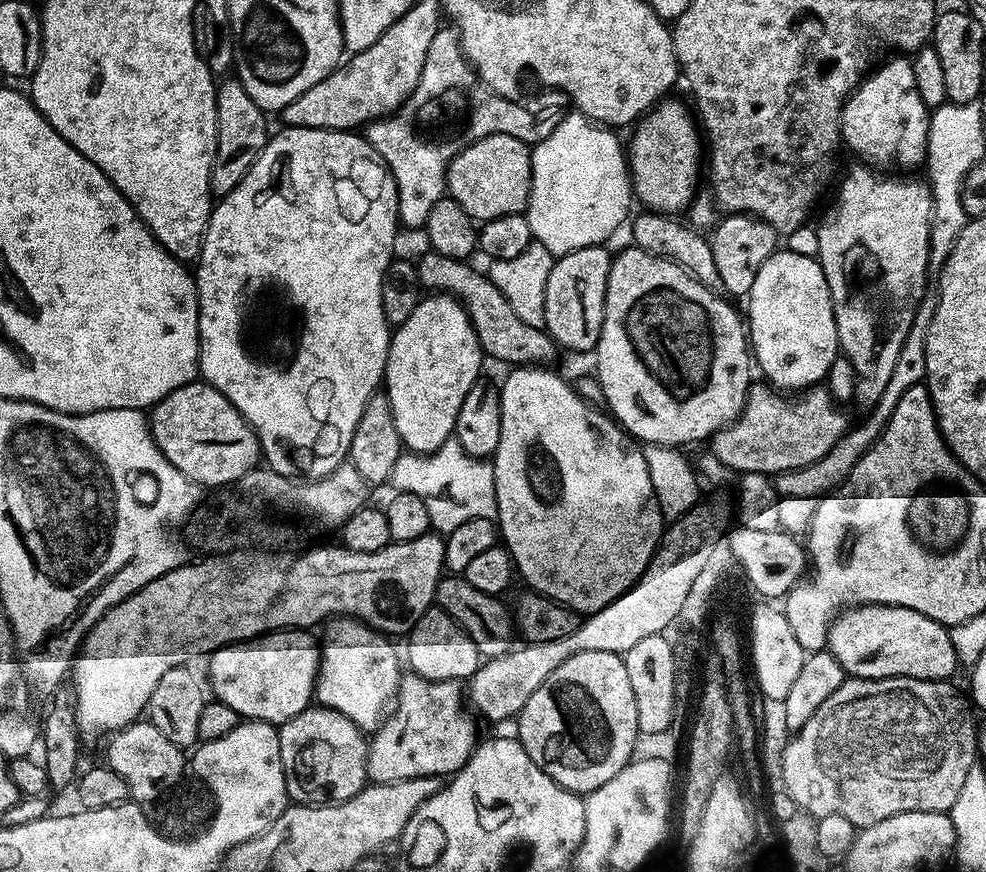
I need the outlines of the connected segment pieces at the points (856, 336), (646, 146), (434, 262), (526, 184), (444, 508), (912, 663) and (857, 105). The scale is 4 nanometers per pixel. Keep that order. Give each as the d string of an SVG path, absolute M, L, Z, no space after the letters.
M868 166L852 168L844 176L836 201L828 208L816 228L818 234L818 259L826 274L832 299L834 322L838 330L840 352L854 366L856 394L854 404L870 410L882 398L886 382L894 371L894 361L910 326L914 322L916 307L924 293L930 250L932 194L927 183L920 180L899 180L896 174L881 174Z
M672 99L657 103L635 125L632 145L629 143L626 148L635 199L639 203L641 200L647 211L661 214L678 214L676 212L683 208L685 211L697 195L696 179L700 176L702 136L697 121L691 111L688 113L678 101Z
M431 250L425 251L425 253L425 256L418 260L416 264L416 274L420 279L421 289L443 290L463 303L465 310L468 312L468 320L471 322L480 343L481 353L485 357L493 356L494 359L508 364L507 366L555 365L552 363L556 360L556 352L558 353L556 341L548 335L544 328L526 326L526 322L522 322L522 318L518 318L518 314L514 314L514 310L510 310L510 302L506 302L506 298L502 298L498 286L494 286L483 271L475 272L470 266L471 263L461 262L454 258L446 258L442 254Z
M494 134L482 138L466 146L466 150L462 150L448 163L444 182L447 195L454 202L458 202L458 206L462 206L462 210L466 210L466 214L472 217L473 221L483 222L503 216L521 215L527 209L532 185L532 154L529 145L510 134Z
M455 439L447 440L436 452L400 455L398 462L394 462L390 484L396 492L418 494L426 502L432 528L440 534L458 530L462 522L497 519L496 483L491 463L468 456Z
M889 604L849 606L828 627L827 651L838 660L849 677L881 680L905 676L919 680L947 680L958 670L949 629L918 614L918 610Z
M896 58L888 60L880 69L869 71L861 80L859 88L848 97L840 115L840 134L843 143L856 156L861 156L863 163L888 170L893 164L896 168L916 168L925 163L927 158L927 130L930 109L924 105L918 90L914 86L914 70L911 59Z

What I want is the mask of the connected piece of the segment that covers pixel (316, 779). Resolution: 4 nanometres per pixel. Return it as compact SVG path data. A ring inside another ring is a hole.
M309 706L279 725L282 766L289 801L297 804L340 804L369 783L368 740L346 714Z

